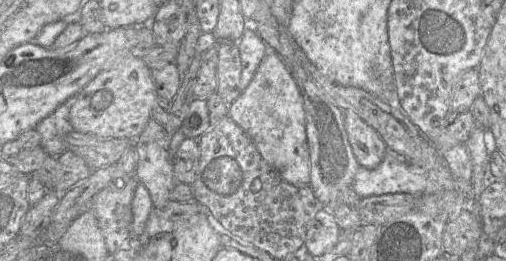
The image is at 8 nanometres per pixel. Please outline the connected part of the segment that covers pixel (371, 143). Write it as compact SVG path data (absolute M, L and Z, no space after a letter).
M343 110L345 129L353 153L361 167L376 168L388 147L378 132L352 110Z

